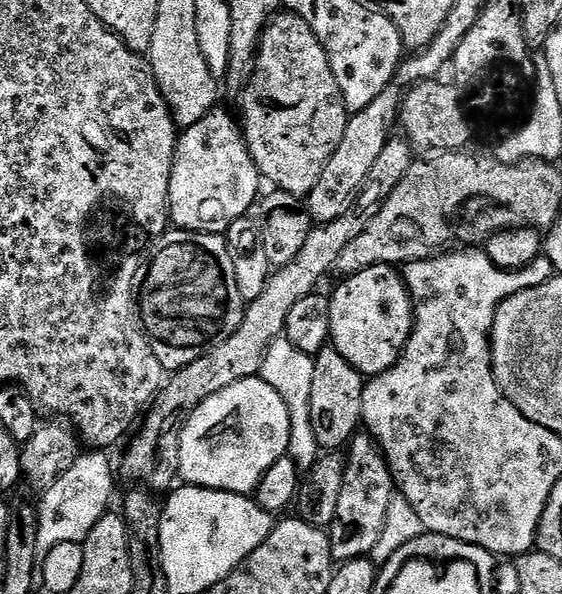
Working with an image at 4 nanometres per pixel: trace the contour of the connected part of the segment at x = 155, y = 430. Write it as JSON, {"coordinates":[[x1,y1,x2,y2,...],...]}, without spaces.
{"coordinates":[[390,136,387,147,383,147,379,160,371,166,367,179,361,185,360,193,353,198,348,211,331,223,313,227,304,240,299,255,270,276,267,287,263,287,263,295,259,295,259,299,246,304,245,318,241,320,240,327,230,337,223,338,211,352,195,359,195,363,187,363,182,369,176,370,170,376,173,378,170,381,168,378,164,382,163,388,156,394,155,400,148,406,140,422,141,430,137,434,136,432,132,434,133,442,130,443,121,465,119,461,120,476,122,473,127,480,133,481,129,483,140,483,150,491,158,491,157,489,169,491,174,488,181,472,179,447,185,420,207,398,215,395,223,387,239,383,248,377,258,376,262,359,271,347,271,343,284,334,287,314,291,311,291,307,295,307,299,299,311,296,325,275,336,268,339,255,347,247,347,243,352,243,362,233,363,227,367,227,367,223,375,219,375,215,379,215,391,191,395,191,395,187,403,183,403,175,407,175,414,160,413,146,400,136]]}

